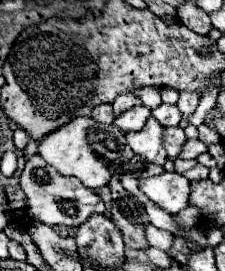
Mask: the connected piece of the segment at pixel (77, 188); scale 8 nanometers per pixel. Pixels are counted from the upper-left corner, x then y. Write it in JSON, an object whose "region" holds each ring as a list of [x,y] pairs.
{"region":[[[34,155],[26,161],[26,167],[20,177],[22,191],[26,193],[26,211],[34,221],[44,225],[66,225],[78,227],[88,221],[94,213],[104,213],[104,201],[94,189],[84,187],[76,177],[60,175],[52,165],[48,165],[40,155]]]}

